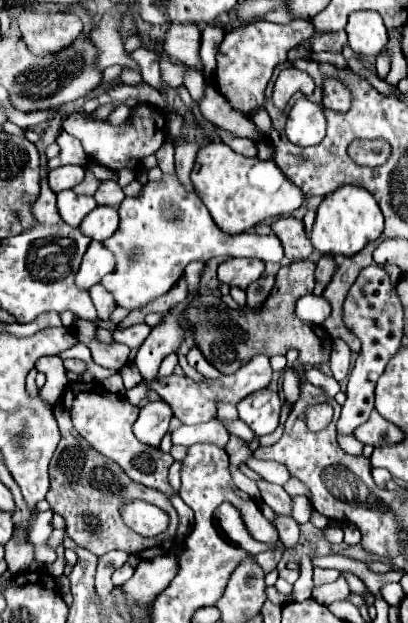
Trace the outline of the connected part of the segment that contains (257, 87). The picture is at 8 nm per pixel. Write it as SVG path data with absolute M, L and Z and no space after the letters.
M252 21L248 25L236 27L226 31L224 41L220 43L216 61L216 79L220 85L220 93L224 97L228 97L232 107L246 107L246 109L238 109L242 113L250 113L252 109L262 107L264 103L264 89L266 83L272 77L272 71L278 63L286 61L286 53L300 45L302 41L310 39L314 35L314 25L310 21L294 21L288 25L276 25L276 23L268 23L268 21Z

